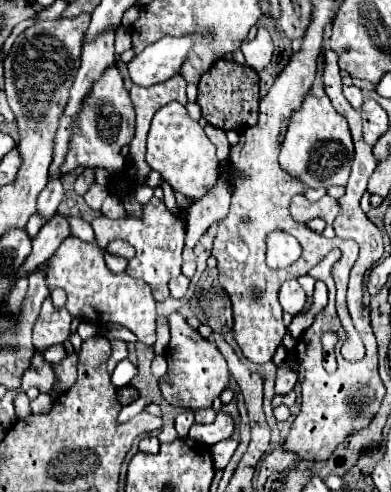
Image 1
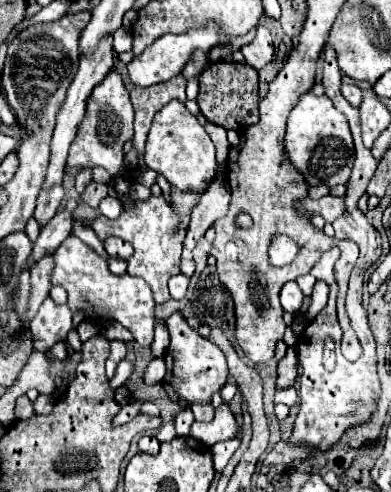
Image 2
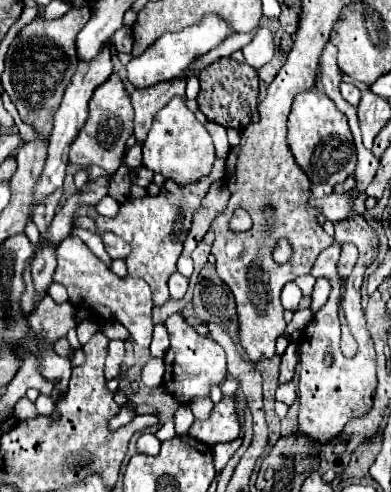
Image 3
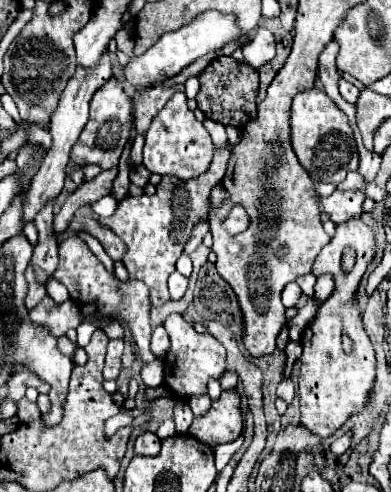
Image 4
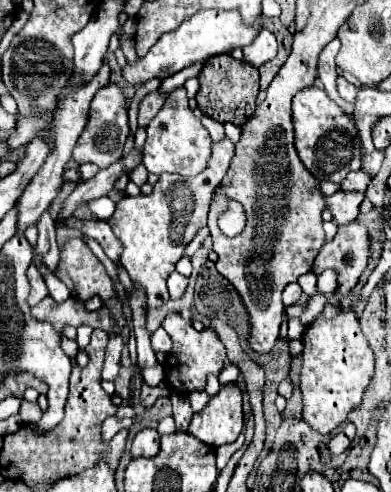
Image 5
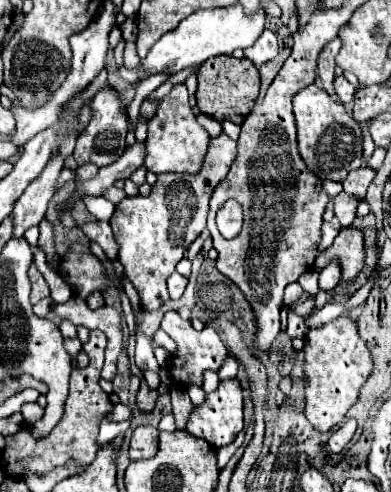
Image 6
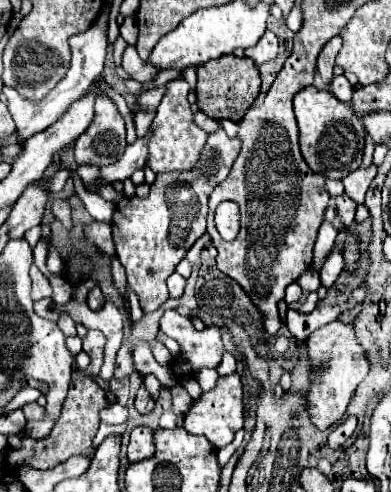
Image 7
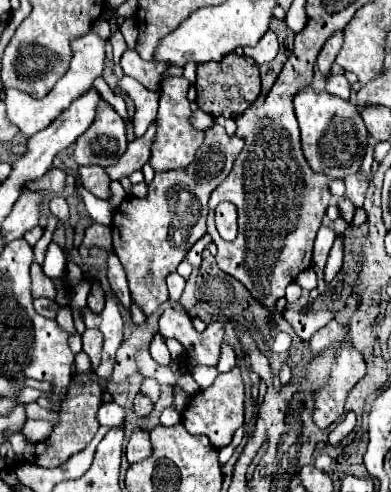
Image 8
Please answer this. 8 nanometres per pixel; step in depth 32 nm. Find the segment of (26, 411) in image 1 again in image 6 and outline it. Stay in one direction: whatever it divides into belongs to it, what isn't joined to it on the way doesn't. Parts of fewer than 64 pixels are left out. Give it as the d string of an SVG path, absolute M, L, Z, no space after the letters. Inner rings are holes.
M34 402L34 404L24 404L20 412L22 412L22 416L24 416L26 424L36 422L36 420L40 420L40 418L44 416L44 408L40 408L36 402Z

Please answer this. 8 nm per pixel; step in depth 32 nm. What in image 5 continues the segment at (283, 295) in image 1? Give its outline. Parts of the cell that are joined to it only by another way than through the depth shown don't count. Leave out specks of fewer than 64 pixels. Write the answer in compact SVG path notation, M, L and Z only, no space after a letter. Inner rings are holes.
M296 282L288 284L288 286L284 288L284 306L292 306L292 304L296 304L298 298L300 298L300 294L302 294L302 288L300 288Z

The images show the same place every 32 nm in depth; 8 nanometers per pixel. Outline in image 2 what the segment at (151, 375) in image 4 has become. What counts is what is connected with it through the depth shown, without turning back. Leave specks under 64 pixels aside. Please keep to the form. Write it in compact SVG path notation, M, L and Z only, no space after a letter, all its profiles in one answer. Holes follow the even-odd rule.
M154 358L146 372L144 372L144 382L146 384L158 384L162 378L164 378L164 372L166 372L166 366L164 366L164 358Z

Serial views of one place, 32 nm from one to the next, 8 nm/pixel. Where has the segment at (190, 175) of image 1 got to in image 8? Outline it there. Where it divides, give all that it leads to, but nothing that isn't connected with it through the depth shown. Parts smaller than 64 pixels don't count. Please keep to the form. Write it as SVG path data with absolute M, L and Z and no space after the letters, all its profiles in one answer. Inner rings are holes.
M166 76L160 84L160 108L158 108L158 116L156 116L158 132L156 132L156 140L154 140L152 156L150 156L150 164L158 172L186 168L194 160L194 152L198 150L198 146L204 140L204 134L200 130L194 130L188 124L192 110L190 110L186 92L188 92L188 80L184 76Z

